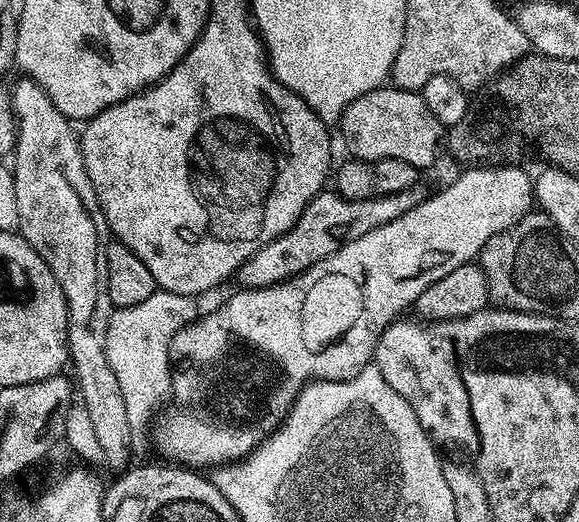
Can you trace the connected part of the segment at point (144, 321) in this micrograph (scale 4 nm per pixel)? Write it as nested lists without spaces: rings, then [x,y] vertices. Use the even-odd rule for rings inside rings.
[[[156,289],[155,294],[149,296],[149,300],[141,300],[141,304],[112,309],[109,336],[105,336],[105,356],[109,360],[109,368],[113,368],[113,373],[117,376],[117,384],[121,384],[121,396],[125,396],[125,412],[129,412],[132,431],[145,429],[147,421],[149,426],[152,421],[151,409],[159,405],[162,407],[170,399],[173,373],[171,341],[182,326],[188,326],[200,317],[201,310],[195,307],[195,302],[196,299],[190,294],[174,294],[168,290]]]

